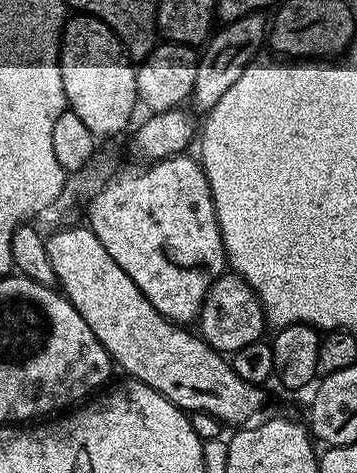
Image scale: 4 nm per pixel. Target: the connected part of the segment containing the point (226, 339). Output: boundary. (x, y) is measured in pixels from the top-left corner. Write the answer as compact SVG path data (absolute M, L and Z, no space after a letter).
M227 270L214 280L213 286L208 290L202 311L198 314L196 328L202 339L216 351L233 354L236 350L244 350L244 346L252 346L252 342L263 339L267 335L268 321L260 298L252 286L248 286L248 282L244 282L244 278L237 272Z

